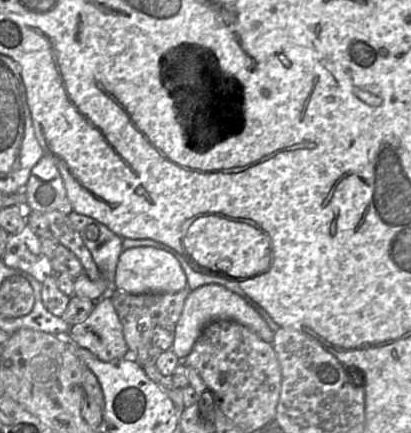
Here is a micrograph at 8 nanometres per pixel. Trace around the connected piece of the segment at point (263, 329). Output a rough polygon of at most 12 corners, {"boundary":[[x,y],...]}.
{"boundary":[[221,285],[190,291],[172,350],[189,355],[214,320],[238,322],[265,342],[275,333],[241,296]]}

